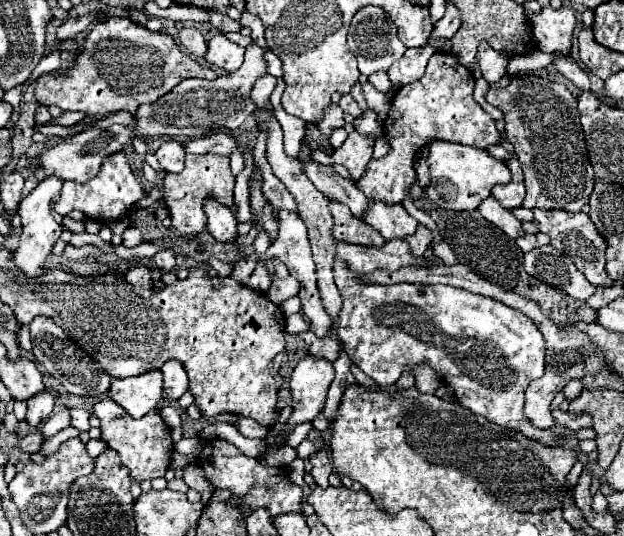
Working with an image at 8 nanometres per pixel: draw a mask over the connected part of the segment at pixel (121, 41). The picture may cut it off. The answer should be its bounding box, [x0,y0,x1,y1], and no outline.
[34,17,218,117]

